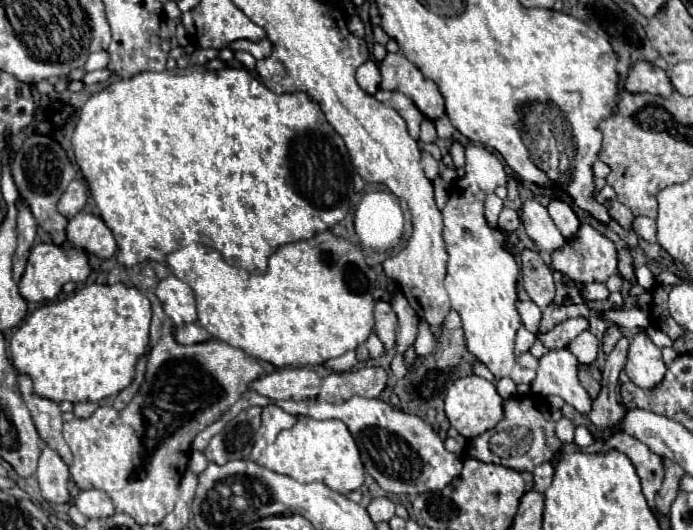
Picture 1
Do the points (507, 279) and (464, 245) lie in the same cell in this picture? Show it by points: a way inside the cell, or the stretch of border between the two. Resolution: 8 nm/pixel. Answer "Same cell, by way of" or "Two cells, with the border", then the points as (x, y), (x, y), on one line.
Same cell, by way of (484, 258)

